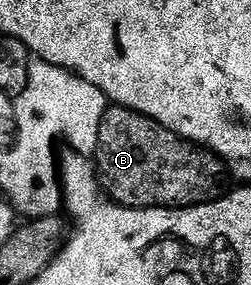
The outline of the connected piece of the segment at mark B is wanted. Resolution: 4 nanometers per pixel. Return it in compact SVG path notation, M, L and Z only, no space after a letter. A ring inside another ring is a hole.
M108 106L101 117L99 148L95 150L94 158L106 194L124 207L196 207L223 198L229 190L229 172L218 155L127 107Z

